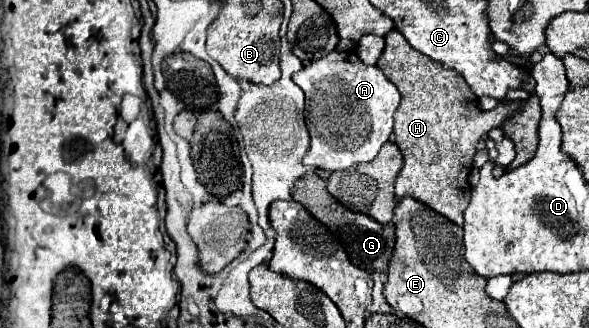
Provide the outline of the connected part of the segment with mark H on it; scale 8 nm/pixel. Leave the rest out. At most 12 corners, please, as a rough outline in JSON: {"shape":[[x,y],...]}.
{"shape":[[390,30],[378,68],[402,102],[396,198],[462,226],[482,112],[460,74]]}

